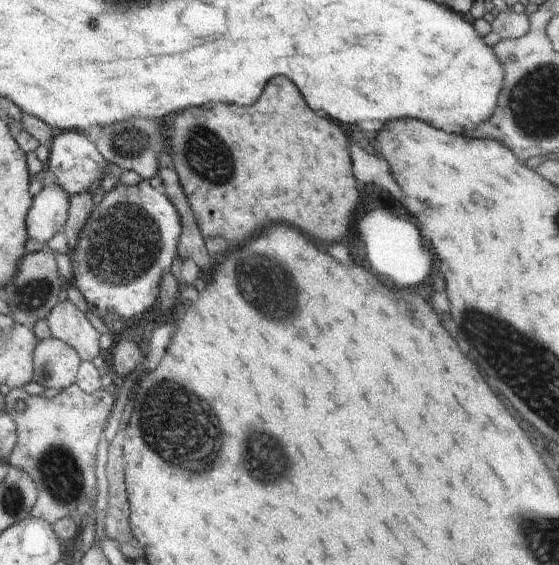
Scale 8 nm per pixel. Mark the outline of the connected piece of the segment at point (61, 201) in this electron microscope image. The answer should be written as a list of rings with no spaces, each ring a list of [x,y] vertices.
[[[43,185],[41,193],[35,195],[34,204],[31,205],[29,224],[27,233],[34,241],[49,243],[58,231],[66,227],[66,221],[70,213],[70,196],[57,185]]]

